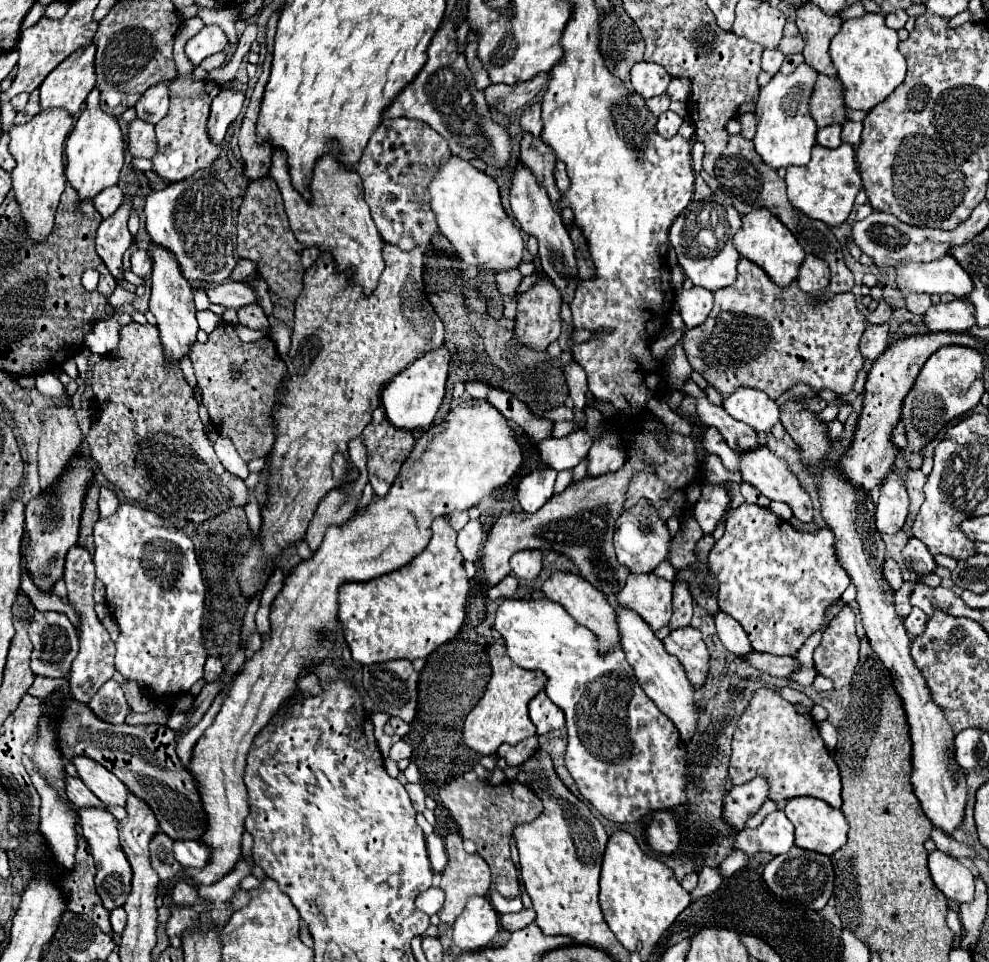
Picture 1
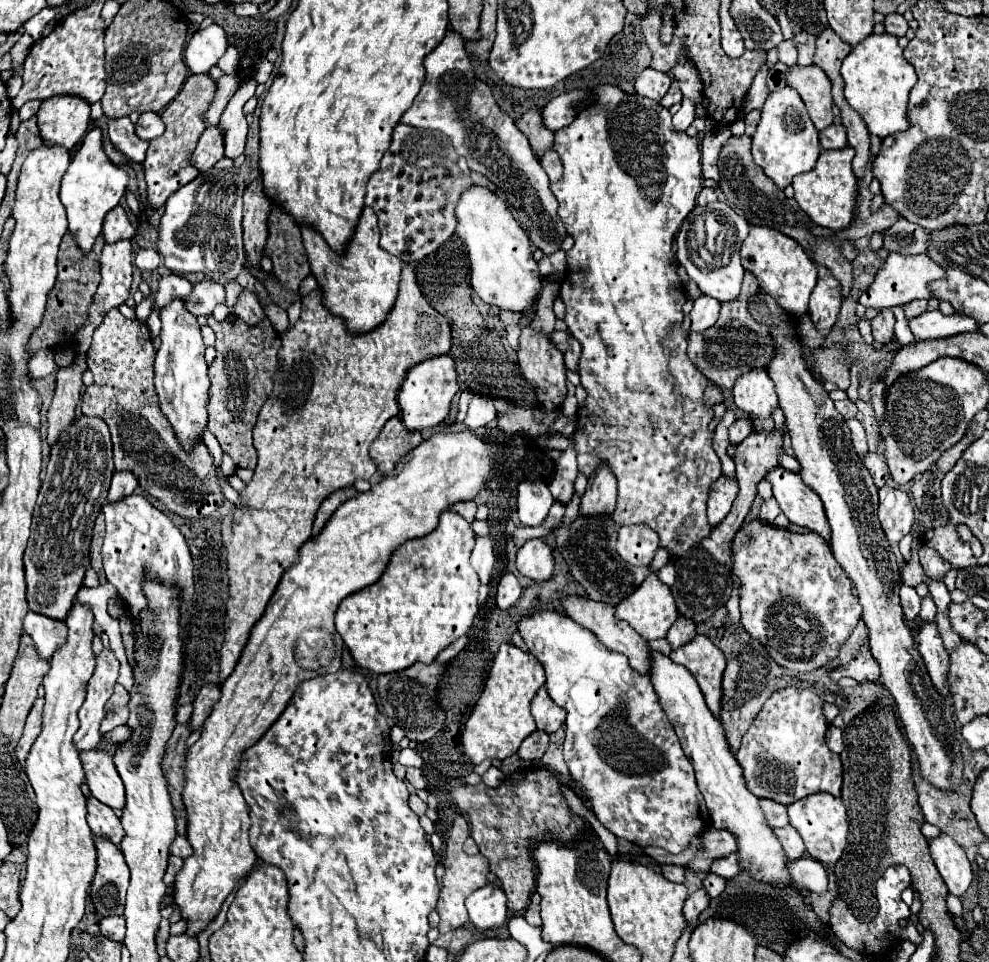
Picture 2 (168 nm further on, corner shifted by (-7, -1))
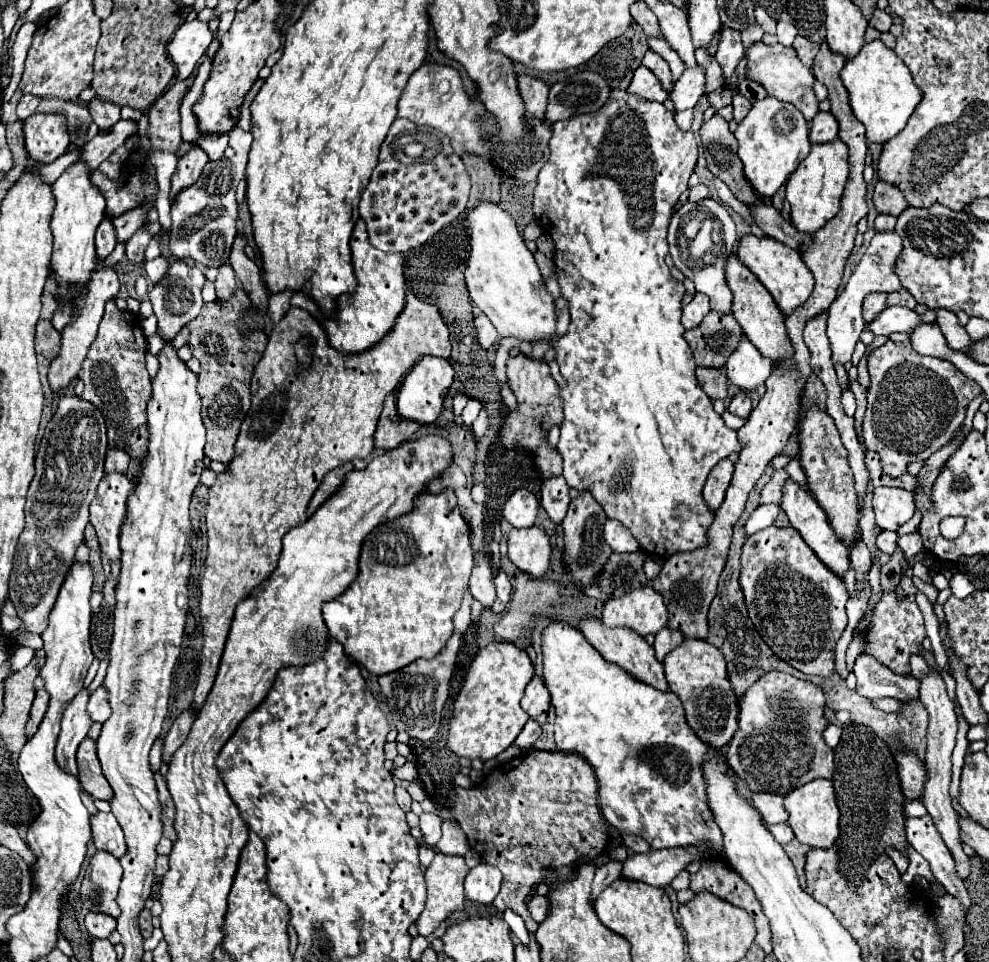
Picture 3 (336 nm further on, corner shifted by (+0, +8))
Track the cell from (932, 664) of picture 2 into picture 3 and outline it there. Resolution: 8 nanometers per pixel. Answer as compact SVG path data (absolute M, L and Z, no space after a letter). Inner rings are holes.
M932 669L922 681L920 681L920 701L924 703L930 721L928 721L928 749L926 749L926 767L928 767L928 783L924 789L924 797L922 803L928 809L930 817L934 819L936 829L940 831L946 847L950 849L952 857L954 857L954 871L958 875L958 879L966 881L970 875L970 859L968 855L962 851L960 847L960 827L958 827L958 815L952 807L952 797L948 793L950 787L950 777L952 777L952 763L950 763L950 755L954 749L954 739L956 739L956 713L954 713L954 705L950 703L948 695L946 695L946 685L940 677L940 673L936 669Z

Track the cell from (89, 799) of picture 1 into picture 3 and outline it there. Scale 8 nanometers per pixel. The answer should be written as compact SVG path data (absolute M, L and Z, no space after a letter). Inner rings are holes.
M96 813L90 817L92 837L98 851L108 851L116 859L126 855L124 833L112 813Z

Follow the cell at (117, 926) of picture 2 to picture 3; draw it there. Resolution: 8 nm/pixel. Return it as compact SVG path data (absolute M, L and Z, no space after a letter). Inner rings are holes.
M88 913L84 925L90 937L96 937L96 939L106 939L112 931L116 931L116 919L102 913Z

